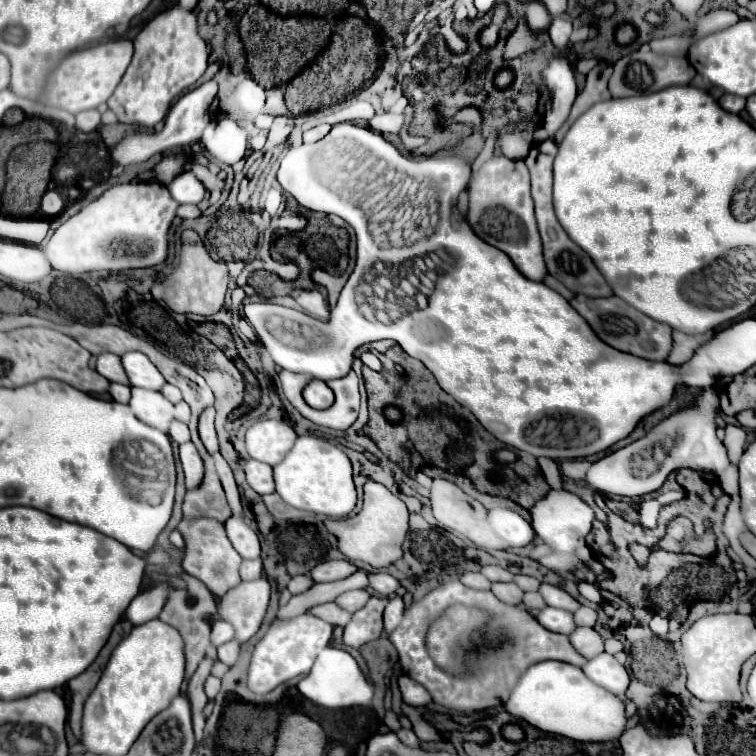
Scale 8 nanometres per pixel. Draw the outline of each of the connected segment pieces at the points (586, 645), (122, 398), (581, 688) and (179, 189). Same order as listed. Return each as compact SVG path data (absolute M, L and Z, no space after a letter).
M578 627L576 633L570 635L570 641L576 647L576 651L580 655L584 655L586 659L592 659L592 657L604 653L604 639L596 629Z
M112 383L110 385L110 395L118 403L128 403L130 401L130 387L128 385L120 385L120 383Z
M542 661L526 669L518 679L506 711L528 721L540 731L562 735L580 743L604 743L622 737L628 717L624 701L604 687L594 685L580 667L562 661Z
M184 171L180 173L170 185L168 185L170 195L178 201L178 203L194 203L198 205L204 199L204 185L196 179L196 175L192 171Z

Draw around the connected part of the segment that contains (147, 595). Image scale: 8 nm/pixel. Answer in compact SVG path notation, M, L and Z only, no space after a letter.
M156 583L152 589L142 591L126 609L126 619L130 619L134 625L156 619L160 609L164 609L164 601L168 601L168 589L172 589L170 583Z

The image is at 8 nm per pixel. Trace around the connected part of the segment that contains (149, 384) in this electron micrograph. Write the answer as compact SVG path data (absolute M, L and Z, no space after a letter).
M138 351L126 353L122 357L122 365L126 369L126 375L128 375L132 387L160 391L162 385L166 383L162 373L154 367L154 363L144 353L138 353Z

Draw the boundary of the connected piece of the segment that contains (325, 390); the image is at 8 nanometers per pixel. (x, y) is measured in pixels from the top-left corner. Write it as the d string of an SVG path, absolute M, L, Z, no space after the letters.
M316 379L316 381L306 385L304 399L314 409L328 409L334 403L334 393L332 393L332 389L324 381Z

